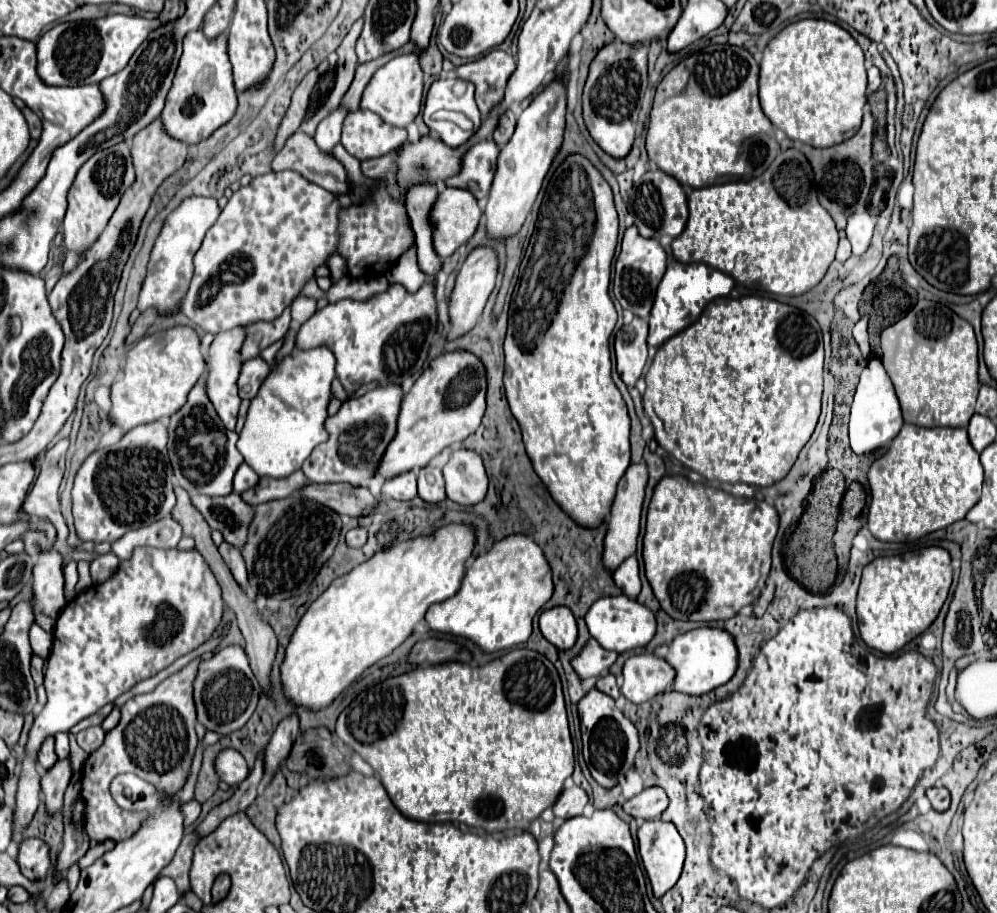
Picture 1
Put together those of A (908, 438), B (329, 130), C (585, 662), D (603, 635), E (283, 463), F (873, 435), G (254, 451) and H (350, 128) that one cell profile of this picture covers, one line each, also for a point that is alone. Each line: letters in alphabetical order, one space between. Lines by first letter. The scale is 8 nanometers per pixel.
A
B
C
D
E G
F
H

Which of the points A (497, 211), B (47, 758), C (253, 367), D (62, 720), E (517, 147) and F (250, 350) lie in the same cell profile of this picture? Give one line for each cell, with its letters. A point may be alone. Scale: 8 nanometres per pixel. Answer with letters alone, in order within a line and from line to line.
A E
B
C
D
F

